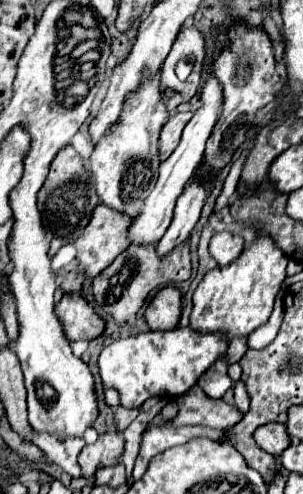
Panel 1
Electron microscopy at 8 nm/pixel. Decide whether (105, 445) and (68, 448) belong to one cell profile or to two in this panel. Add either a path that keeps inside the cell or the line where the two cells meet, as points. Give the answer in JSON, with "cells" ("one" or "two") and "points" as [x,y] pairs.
{"cells":"two","points":[[82,476],[82,469],[79,465],[78,458],[81,449],[83,449],[83,447],[85,447],[86,444]]}

